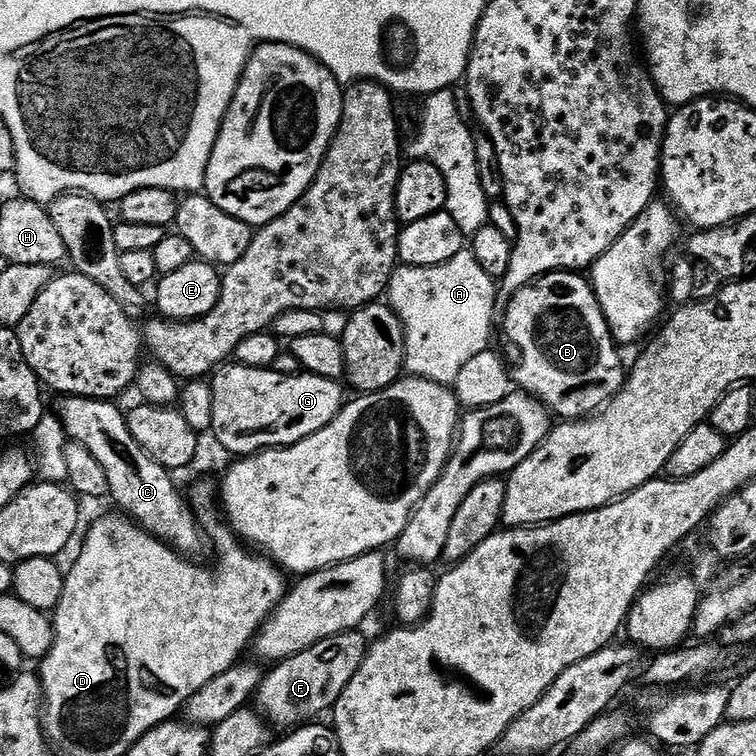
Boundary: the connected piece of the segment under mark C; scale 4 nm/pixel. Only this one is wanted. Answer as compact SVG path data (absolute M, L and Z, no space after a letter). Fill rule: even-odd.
M61 395L54 407L54 413L60 420L67 439L73 444L86 446L98 466L106 470L108 496L117 504L121 513L135 520L141 528L163 540L175 552L185 558L200 558L206 548L206 533L196 518L195 511L187 499L180 497L176 484L172 481L173 473L154 462L134 442L130 434L127 415L119 412L111 400L95 400L85 396Z

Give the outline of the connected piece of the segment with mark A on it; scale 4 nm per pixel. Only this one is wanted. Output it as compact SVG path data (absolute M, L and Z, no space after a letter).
M463 250L445 264L412 268L400 266L388 281L386 303L404 328L404 366L408 376L451 385L458 370L474 354L489 347L492 307L496 304L493 277L478 266L474 254Z

